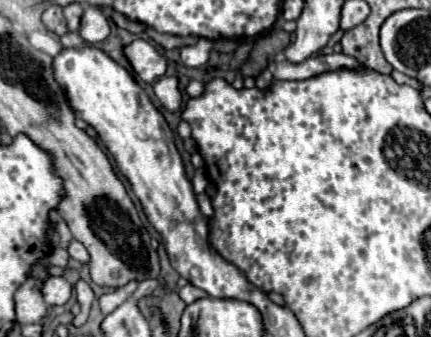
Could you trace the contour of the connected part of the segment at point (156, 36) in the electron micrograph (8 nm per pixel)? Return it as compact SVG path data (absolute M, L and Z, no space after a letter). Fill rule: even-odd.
M146 28L146 34L162 48L166 50L174 50L174 48L182 48L182 46L190 46L190 44L196 44L196 36L174 36L174 34L162 34L162 32L156 32L154 28Z

